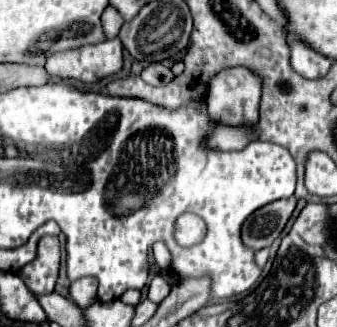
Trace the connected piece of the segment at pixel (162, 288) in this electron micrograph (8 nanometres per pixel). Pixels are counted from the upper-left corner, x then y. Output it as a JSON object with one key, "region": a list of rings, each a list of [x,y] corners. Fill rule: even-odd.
{"region":[[[157,275],[148,287],[148,298],[158,305],[165,297],[168,296],[170,291],[171,285],[169,285],[161,275]]]}

